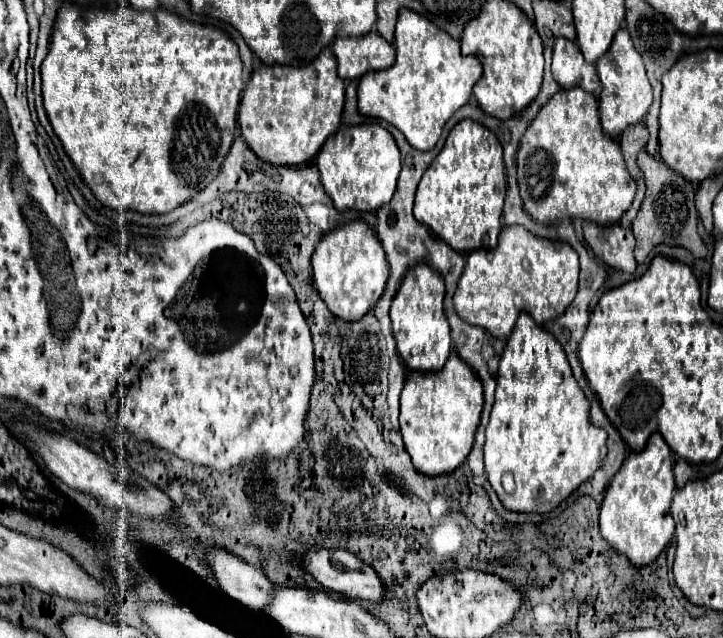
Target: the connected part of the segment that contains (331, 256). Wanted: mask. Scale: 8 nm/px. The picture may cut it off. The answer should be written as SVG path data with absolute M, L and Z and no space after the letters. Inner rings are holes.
M350 221L328 231L312 255L314 285L332 315L344 321L362 319L380 299L388 281L388 263L382 243L364 221Z

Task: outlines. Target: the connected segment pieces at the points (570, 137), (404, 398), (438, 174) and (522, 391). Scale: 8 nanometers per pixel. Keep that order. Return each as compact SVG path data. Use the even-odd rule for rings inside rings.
M578 85L558 91L538 111L520 141L516 163L524 209L538 223L580 217L608 227L620 221L636 193L618 143L602 131L598 99Z
M452 355L446 361L446 367L442 367L442 371L428 371L426 375L422 375L422 371L408 373L400 393L400 433L416 471L424 475L452 473L468 457L470 447L474 443L474 433L480 421L480 413L482 413L482 401L484 399L482 399L480 379L456 355Z
M464 119L450 131L432 167L422 175L416 189L414 217L460 253L490 249L502 229L504 193L506 173L496 135L484 125Z
M522 313L518 315L518 321L516 321L516 327L504 347L504 353L500 357L500 369L496 373L496 397L494 397L494 407L492 407L492 413L490 413L490 423L486 427L486 443L484 443L484 465L486 465L486 477L492 485L492 489L496 491L498 499L502 501L502 505L510 511L518 511L518 513L548 513L552 511L554 507L558 507L572 491L576 491L582 483L586 483L594 471L598 469L600 461L604 459L606 455L606 431L598 425L594 425L590 421L590 403L588 399L582 395L582 389L578 387L578 383L574 383L574 375L570 371L570 365L566 363L566 353L562 351L562 345L546 331L542 329L540 325L534 323L534 319L528 315L528 313ZM504 473L512 473L514 475L514 481L516 481L516 489L514 493L506 493L504 487L502 487L502 475Z

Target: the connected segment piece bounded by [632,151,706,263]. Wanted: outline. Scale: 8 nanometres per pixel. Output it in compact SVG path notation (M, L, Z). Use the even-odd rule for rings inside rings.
M646 151L638 153L638 165L646 179L646 197L644 197L638 217L632 223L632 233L636 239L636 249L634 249L636 261L644 263L646 255L660 241L664 241L668 245L684 247L694 257L704 257L706 247L704 247L704 243L698 235L698 227L696 227L698 213L694 207L694 185L690 181L686 181L682 175L670 171L670 167L666 167L658 157L654 157L654 155L650 157ZM666 227L670 227L670 229L666 229Z

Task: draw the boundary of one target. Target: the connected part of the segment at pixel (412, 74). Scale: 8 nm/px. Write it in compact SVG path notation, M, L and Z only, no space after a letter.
M402 9L398 13L398 23L396 23L396 37L394 37L394 47L396 47L396 63L390 69L384 69L380 73L366 73L362 75L358 83L358 111L366 117L376 117L392 123L396 129L404 133L408 143L418 149L418 151L428 151L436 145L440 139L440 133L446 125L446 121L462 107L468 103L472 95L474 83L482 75L482 63L478 63L476 55L462 55L460 43L452 39L446 31L438 29L432 21L426 17Z

